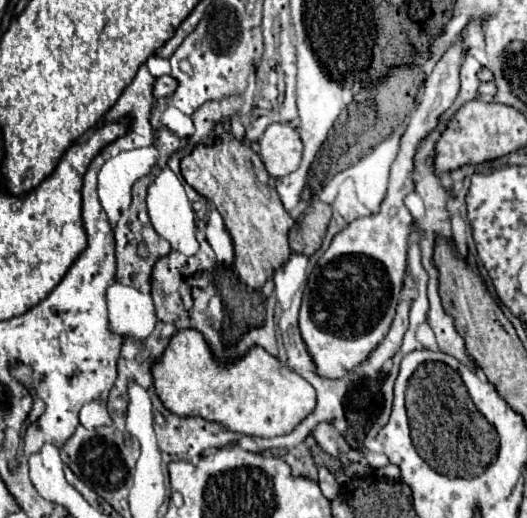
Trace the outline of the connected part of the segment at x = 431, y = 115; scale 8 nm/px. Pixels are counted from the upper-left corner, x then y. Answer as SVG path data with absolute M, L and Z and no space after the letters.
M464 32L448 46L442 58L436 62L424 90L422 108L410 116L408 128L400 142L398 158L392 164L388 194L376 214L370 218L358 218L342 228L328 250L318 258L316 268L308 278L304 300L300 308L300 334L306 350L316 366L316 374L322 378L344 378L350 370L368 360L368 356L384 340L406 276L406 238L412 230L410 212L404 206L404 196L414 190L410 180L412 158L418 142L436 128L438 116L454 102L460 86L460 66L464 54Z

